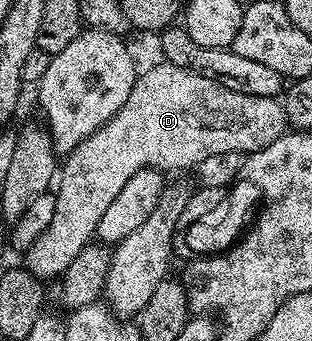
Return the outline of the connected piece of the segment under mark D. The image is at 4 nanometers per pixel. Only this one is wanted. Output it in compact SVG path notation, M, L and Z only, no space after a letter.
M165 60L159 66L146 70L134 79L132 92L128 92L128 100L105 122L88 140L84 140L75 150L65 155L60 166L60 177L56 182L56 212L52 216L52 224L44 228L44 236L36 240L36 244L25 251L25 269L36 277L49 280L57 279L80 256L85 246L91 245L98 233L100 216L108 212L112 200L120 196L120 188L136 176L141 170L186 170L197 168L208 156L217 156L220 152L236 152L249 156L255 150L268 148L272 140L287 133L286 110L277 97L250 96L243 92L234 92L208 76L200 75L194 70L172 65Z

